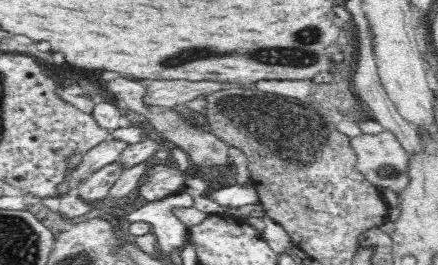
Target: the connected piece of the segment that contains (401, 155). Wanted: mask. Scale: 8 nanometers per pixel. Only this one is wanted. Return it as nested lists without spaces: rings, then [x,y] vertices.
[[[388,130],[377,134],[360,134],[349,141],[356,154],[358,170],[376,187],[389,187],[400,193],[408,183],[408,153]]]

